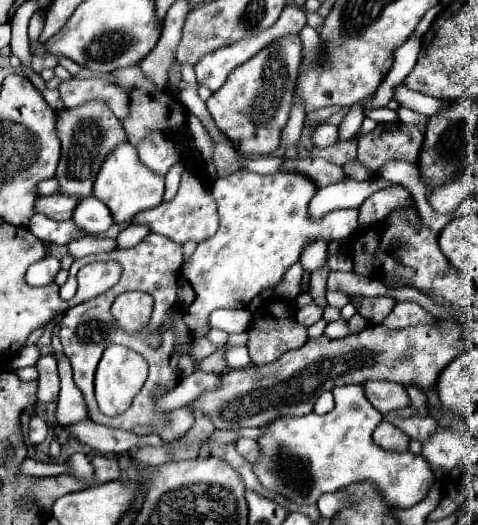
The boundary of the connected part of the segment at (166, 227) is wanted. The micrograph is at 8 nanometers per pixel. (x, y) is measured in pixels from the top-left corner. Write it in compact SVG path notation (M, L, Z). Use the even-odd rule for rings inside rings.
M184 171L182 175L182 183L180 189L176 193L176 197L172 201L160 203L158 207L150 209L148 213L140 213L132 219L132 223L144 223L148 225L154 233L166 235L172 241L184 245L186 241L194 241L194 243L202 243L206 239L210 239L216 231L218 231L218 215L216 215L216 201L212 199L212 195L208 193L206 185L202 183L200 177L190 175L188 171Z

